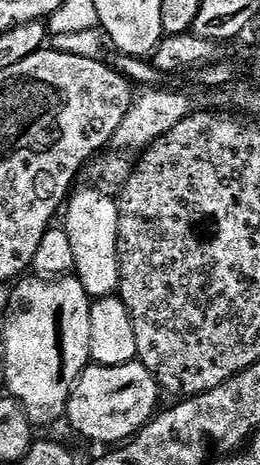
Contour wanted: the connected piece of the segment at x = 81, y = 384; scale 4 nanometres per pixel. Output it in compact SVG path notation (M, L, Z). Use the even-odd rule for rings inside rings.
M133 362L122 366L102 366L89 363L76 380L68 399L66 420L80 436L96 444L116 446L127 442L157 415L156 403L162 397L162 389L144 364Z

